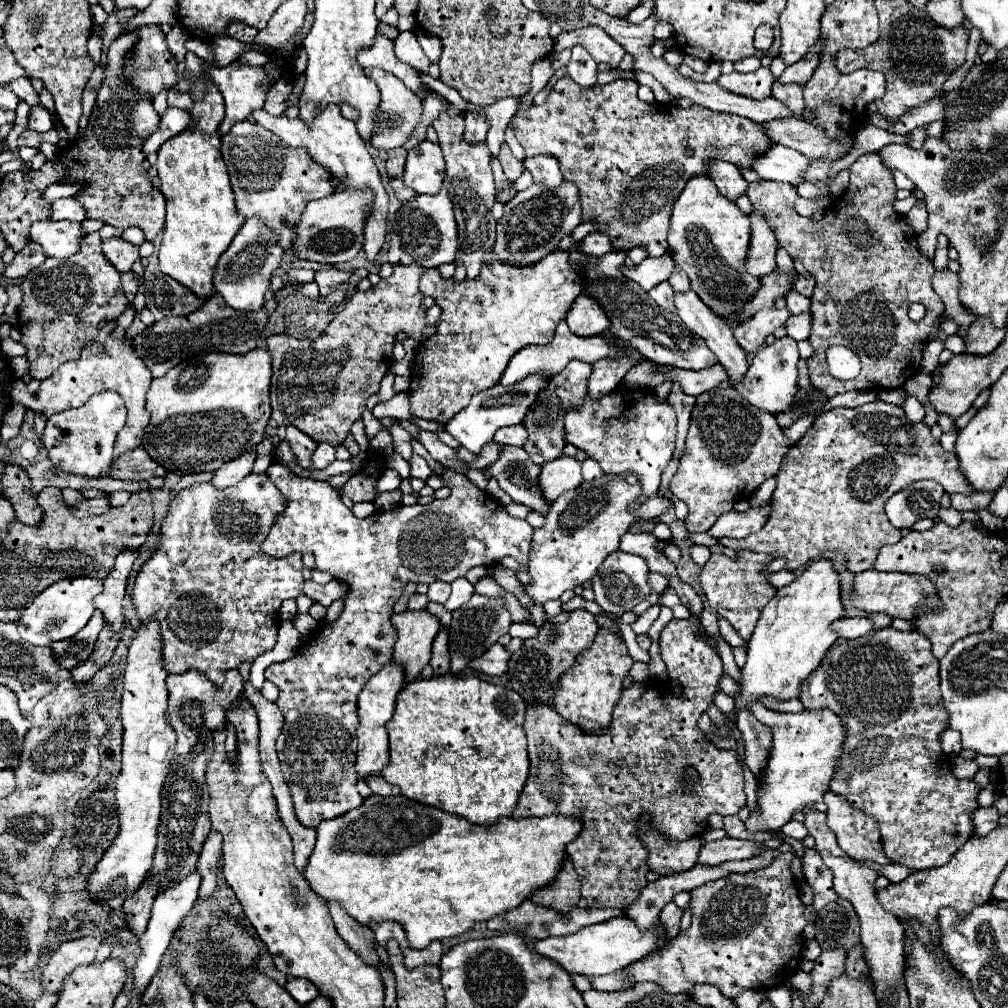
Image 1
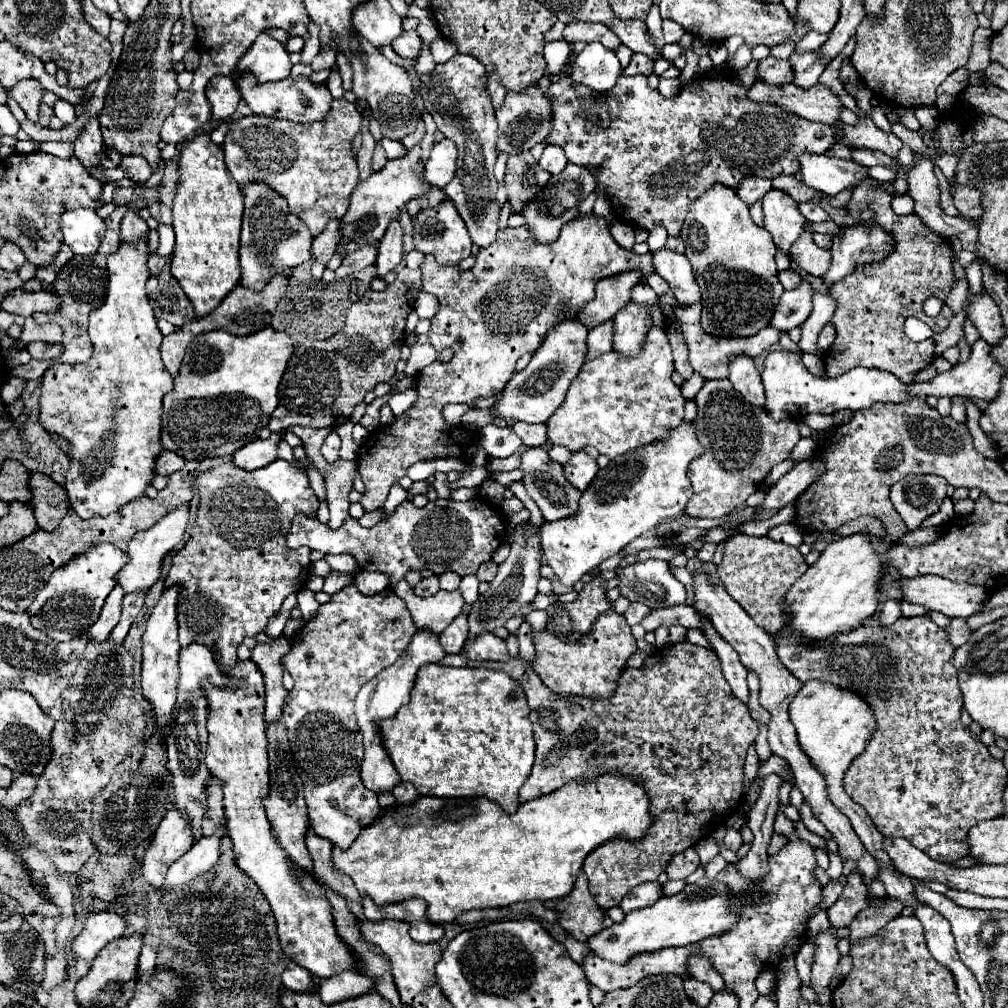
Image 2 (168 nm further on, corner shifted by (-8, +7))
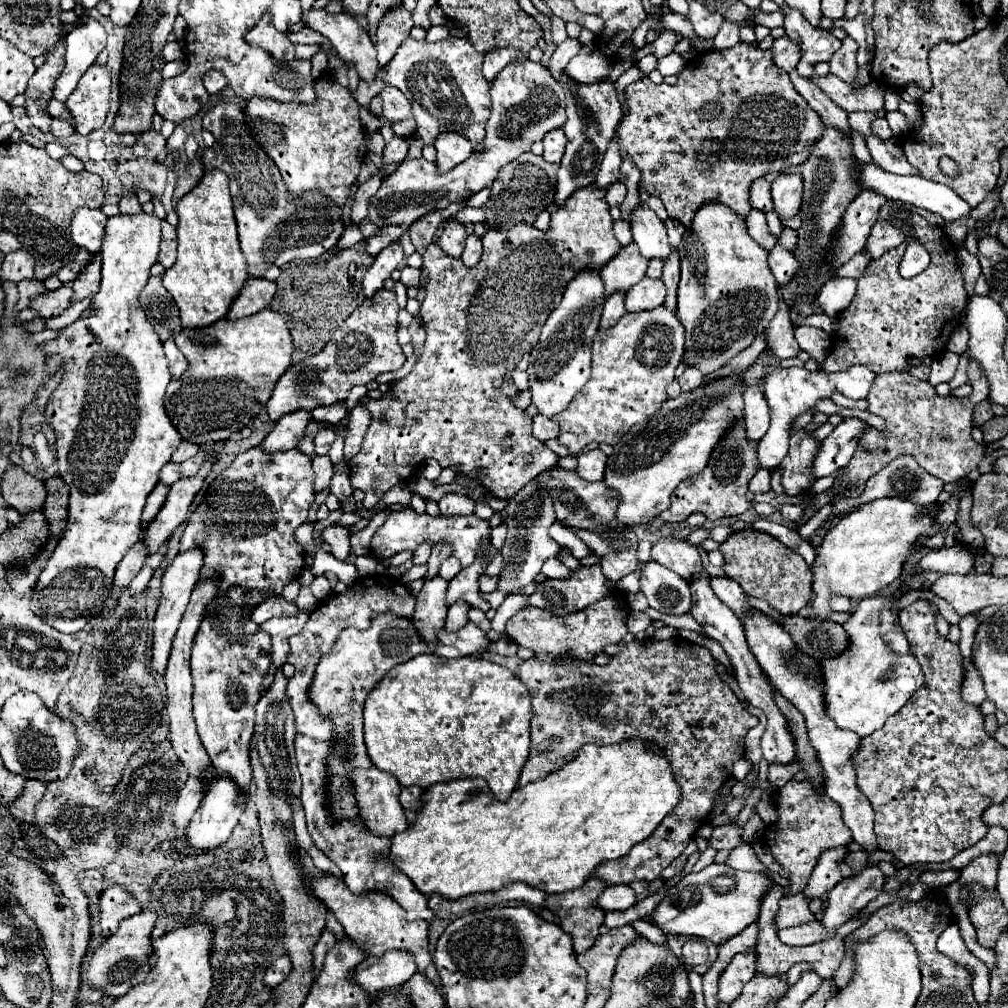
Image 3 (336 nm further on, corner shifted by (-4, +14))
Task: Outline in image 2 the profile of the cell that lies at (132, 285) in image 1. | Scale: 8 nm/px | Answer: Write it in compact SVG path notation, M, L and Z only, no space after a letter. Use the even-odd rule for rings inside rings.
M153 253L153 255L149 257L149 271L151 271L151 275L159 275L161 269L169 263L169 259L171 259L171 257L161 257L159 253Z

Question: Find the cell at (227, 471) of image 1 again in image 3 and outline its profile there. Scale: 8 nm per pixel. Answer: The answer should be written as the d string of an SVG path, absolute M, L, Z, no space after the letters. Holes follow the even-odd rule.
M291 412L285 414L283 418L279 418L273 426L273 430L265 436L265 440L257 446L265 452L279 452L279 450L291 450L299 444L299 440L303 438L303 430L307 426L307 422L311 420L309 412Z

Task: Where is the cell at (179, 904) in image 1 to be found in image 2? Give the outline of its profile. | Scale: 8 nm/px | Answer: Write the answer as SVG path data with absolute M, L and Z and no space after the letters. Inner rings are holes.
M217 829L217 833L209 837L201 837L179 861L175 861L165 877L165 885L187 885L191 879L199 879L217 863L221 851L221 839L225 837L225 829Z

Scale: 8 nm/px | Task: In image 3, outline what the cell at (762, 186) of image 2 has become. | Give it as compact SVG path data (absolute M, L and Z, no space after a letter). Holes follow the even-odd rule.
M757 178L753 184L751 184L751 206L757 208L757 210L763 210L763 212L771 212L773 206L771 206L771 194L769 194L769 182L765 178Z

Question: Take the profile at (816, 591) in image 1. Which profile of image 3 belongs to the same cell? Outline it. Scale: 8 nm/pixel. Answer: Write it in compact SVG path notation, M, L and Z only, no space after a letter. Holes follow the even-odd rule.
M881 498L859 506L825 534L819 554L811 564L815 596L811 604L801 610L801 616L831 616L831 596L863 600L879 594L901 576L903 564L917 538L935 532L935 520L923 516L919 506L913 506L903 498Z

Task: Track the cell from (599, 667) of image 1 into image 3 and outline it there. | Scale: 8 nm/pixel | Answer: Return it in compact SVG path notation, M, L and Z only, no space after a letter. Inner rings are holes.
M615 590L615 594L611 594L607 600L599 600L593 606L567 616L553 616L541 608L527 606L507 622L507 634L519 646L533 650L535 658L541 662L551 662L551 664L553 662L559 664L563 660L593 662L593 658L601 654L605 646L619 644L627 634L629 610L621 606L621 602L615 598L625 598L625 594Z

